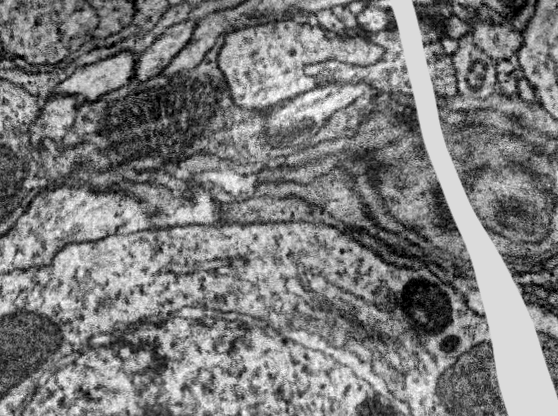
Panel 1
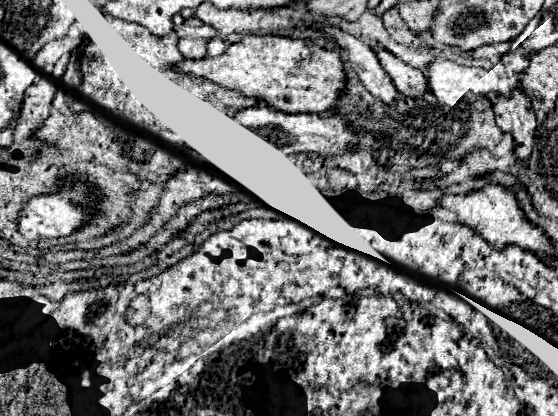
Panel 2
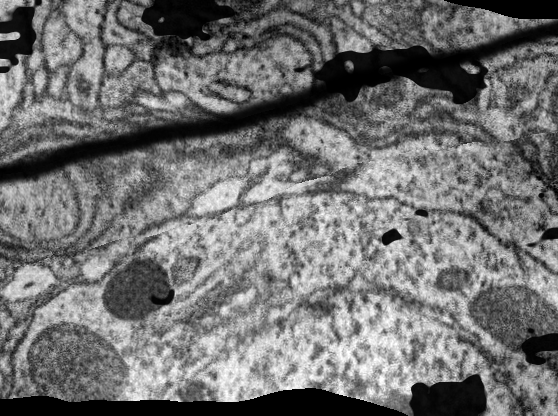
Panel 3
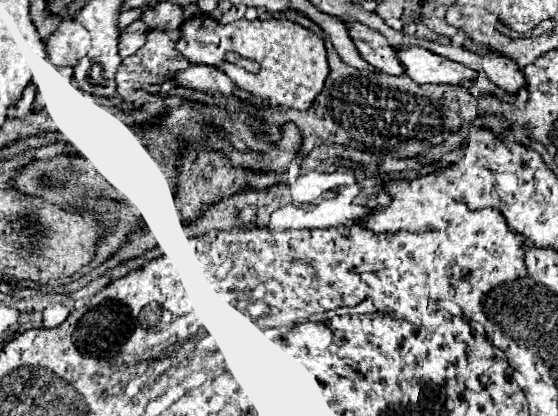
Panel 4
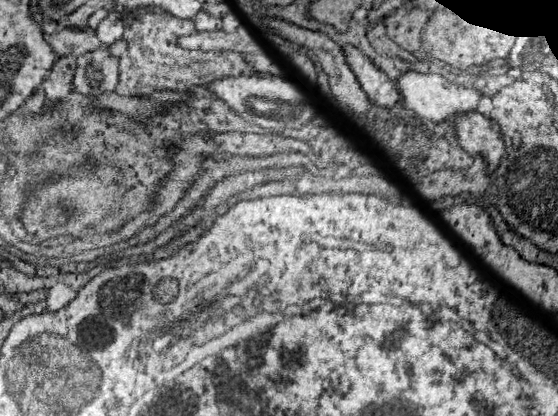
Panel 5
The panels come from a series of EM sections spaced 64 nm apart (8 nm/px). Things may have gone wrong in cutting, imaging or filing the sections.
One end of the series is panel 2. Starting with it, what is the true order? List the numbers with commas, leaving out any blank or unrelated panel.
2, 5, 1, 4, 3

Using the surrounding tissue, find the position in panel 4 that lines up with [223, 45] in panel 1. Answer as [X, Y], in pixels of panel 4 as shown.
[330, 55]

